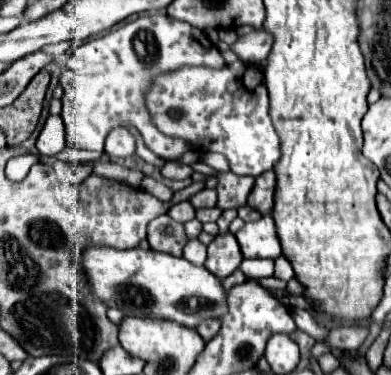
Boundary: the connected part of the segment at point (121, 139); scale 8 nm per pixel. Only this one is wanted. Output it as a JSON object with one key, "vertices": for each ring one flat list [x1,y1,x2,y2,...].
{"vertices":[[113,128,105,140,105,152,117,158,131,156,135,152,135,138,125,128]]}

